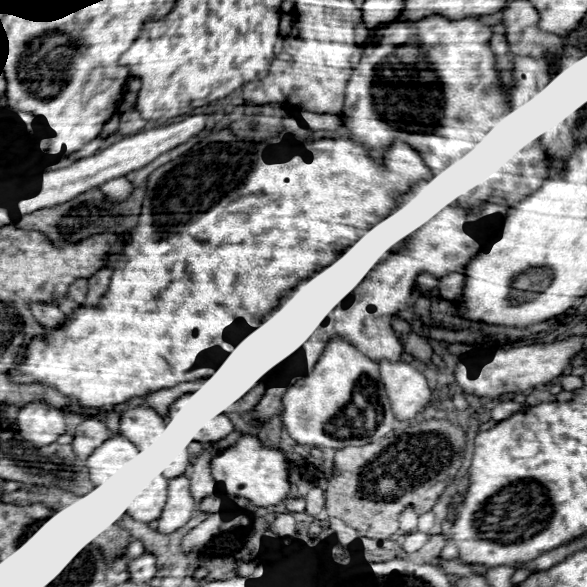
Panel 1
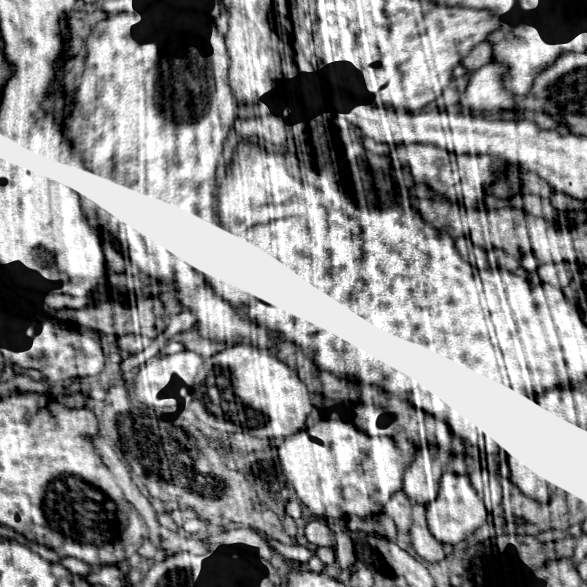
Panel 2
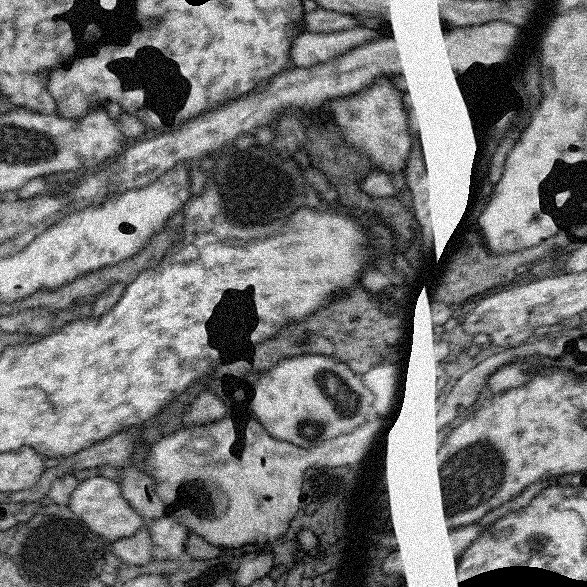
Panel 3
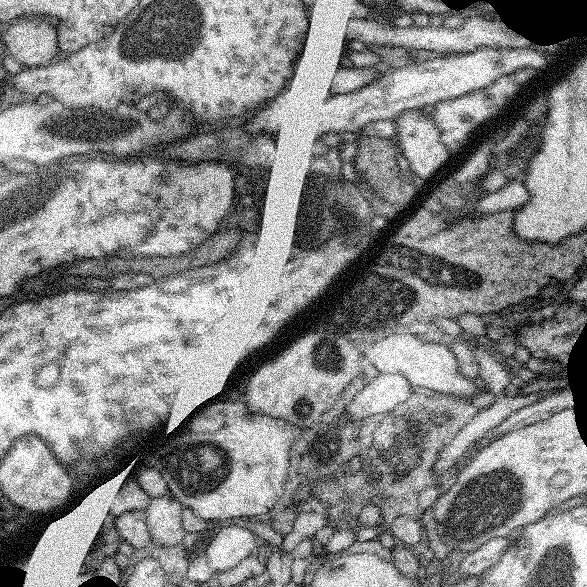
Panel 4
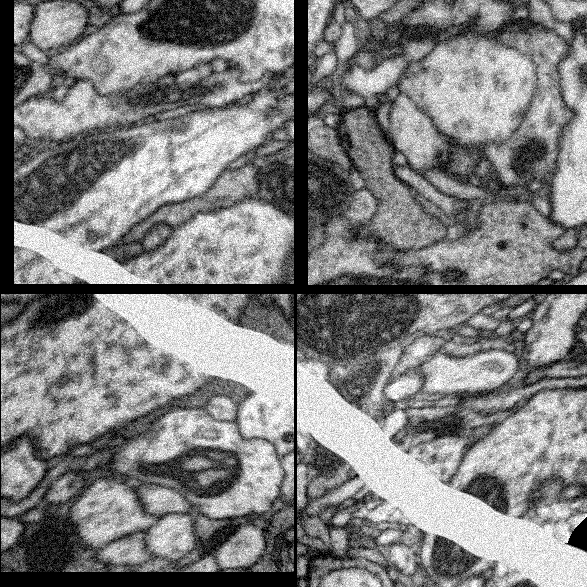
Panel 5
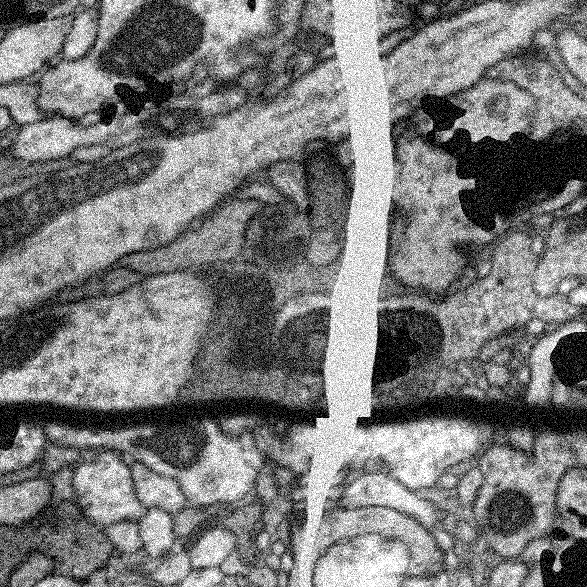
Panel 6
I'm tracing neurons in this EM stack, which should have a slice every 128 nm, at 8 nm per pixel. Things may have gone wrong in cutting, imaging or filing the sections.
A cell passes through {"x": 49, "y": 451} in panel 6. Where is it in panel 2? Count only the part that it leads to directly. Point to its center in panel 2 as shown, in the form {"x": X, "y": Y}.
{"x": 486, "y": 486}

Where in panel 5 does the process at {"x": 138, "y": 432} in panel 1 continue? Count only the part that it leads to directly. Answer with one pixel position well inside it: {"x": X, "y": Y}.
{"x": 165, "y": 501}

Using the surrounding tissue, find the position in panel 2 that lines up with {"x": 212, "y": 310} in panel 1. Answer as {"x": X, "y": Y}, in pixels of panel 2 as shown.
{"x": 354, "y": 300}

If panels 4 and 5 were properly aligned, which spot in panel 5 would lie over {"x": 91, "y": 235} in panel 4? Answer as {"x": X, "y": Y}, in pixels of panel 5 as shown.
{"x": 118, "y": 206}

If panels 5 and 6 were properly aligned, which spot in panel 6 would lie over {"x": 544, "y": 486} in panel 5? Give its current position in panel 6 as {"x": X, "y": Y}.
{"x": 577, "y": 486}

